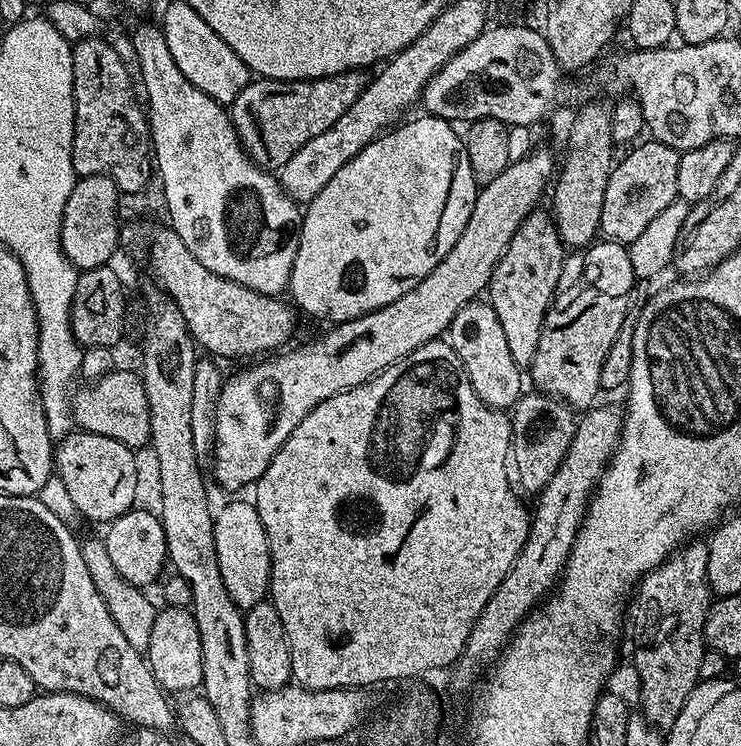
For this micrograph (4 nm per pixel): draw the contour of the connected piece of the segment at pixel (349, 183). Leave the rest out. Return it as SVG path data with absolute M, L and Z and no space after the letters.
M420 114L417 120L407 120L377 136L357 156L350 158L350 162L346 162L346 166L342 166L342 170L338 170L338 174L334 174L334 178L330 178L330 182L326 182L326 186L322 186L319 194L303 209L298 254L294 254L294 266L290 270L287 286L287 291L292 292L291 303L303 315L305 312L316 320L329 320L327 323L335 326L358 318L362 314L370 314L382 306L390 306L390 302L398 302L398 298L402 298L406 290L414 290L414 286L418 286L418 282L422 282L422 278L426 278L426 274L430 274L430 270L434 270L434 266L438 266L438 262L442 262L442 258L450 254L450 246L458 242L458 234L466 230L466 222L470 222L470 214L474 210L478 185L470 170L470 158L466 154L461 133L459 131L456 133L452 129L455 127L449 121L437 116Z

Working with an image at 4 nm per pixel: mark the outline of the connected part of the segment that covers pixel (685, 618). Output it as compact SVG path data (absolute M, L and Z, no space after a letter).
M696 538L691 542L685 543L683 546L676 549L675 552L669 556L668 560L655 568L653 572L645 574L643 580L640 581L638 589L634 594L634 604L636 600L636 609L633 610L632 616L636 621L632 624L632 644L637 648L636 652L636 672L640 675L640 708L645 720L649 724L652 724L655 728L661 730L667 730L674 726L674 722L678 718L678 714L682 714L682 706L686 706L686 698L690 698L690 694L700 683L701 678L698 674L698 666L702 666L702 658L706 651L706 645L704 643L704 623L706 622L706 616L712 606L714 599L713 592L708 587L707 582L707 554L708 545L703 539Z

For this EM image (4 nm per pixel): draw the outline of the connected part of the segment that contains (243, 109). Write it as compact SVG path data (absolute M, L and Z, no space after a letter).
M363 71L343 72L317 80L253 79L230 105L232 124L244 151L257 168L279 170L310 138L322 134L358 102L366 86Z

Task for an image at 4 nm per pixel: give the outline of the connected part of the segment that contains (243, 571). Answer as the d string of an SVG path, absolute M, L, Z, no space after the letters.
M251 499L232 500L229 504L217 507L212 522L214 546L218 554L218 570L222 570L222 582L226 582L226 594L234 598L234 602L242 610L258 606L269 595L272 582L272 567L270 566L270 550L266 530L262 526L262 518L258 518L258 510Z

